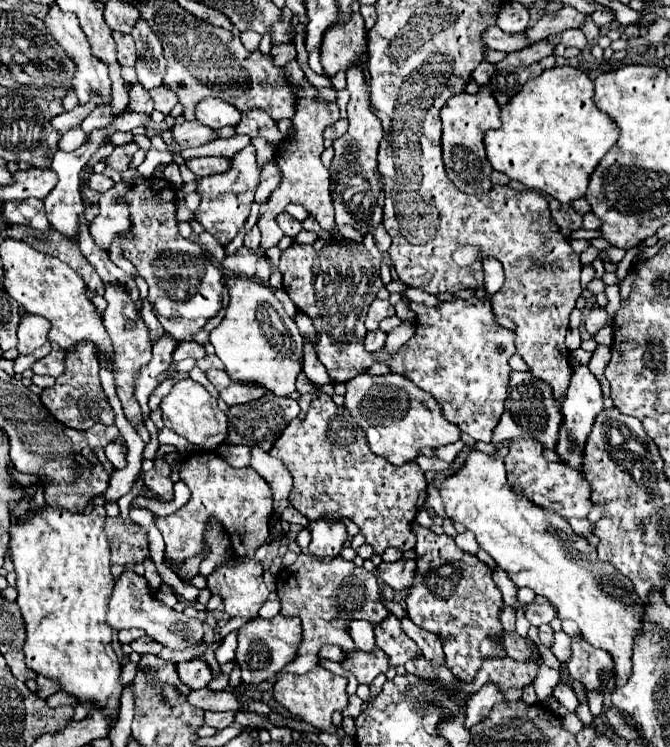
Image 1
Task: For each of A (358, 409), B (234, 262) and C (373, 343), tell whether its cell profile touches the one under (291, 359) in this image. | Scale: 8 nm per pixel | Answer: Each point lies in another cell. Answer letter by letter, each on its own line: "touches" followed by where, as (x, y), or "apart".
A: apart
B: touches (240, 273)
C: apart

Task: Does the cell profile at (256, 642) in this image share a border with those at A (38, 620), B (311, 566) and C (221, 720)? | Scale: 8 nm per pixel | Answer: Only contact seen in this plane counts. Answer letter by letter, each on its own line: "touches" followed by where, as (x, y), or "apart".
A: apart
B: touches (300, 641)
C: apart

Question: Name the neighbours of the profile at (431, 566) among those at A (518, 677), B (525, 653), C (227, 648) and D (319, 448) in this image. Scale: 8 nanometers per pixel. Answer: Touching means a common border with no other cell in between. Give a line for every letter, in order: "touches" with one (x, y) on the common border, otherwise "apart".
A: touches (480, 667)
B: touches (502, 644)
C: apart
D: touches (415, 537)

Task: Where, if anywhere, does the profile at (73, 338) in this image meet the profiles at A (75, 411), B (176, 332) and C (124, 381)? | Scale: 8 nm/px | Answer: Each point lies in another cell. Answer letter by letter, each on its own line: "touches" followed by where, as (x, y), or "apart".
A: touches (86, 342)
B: apart
C: touches (108, 336)

